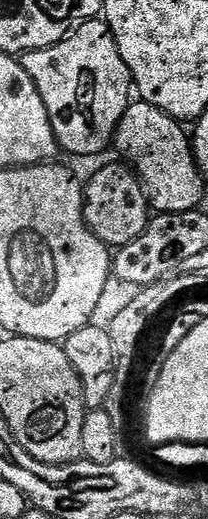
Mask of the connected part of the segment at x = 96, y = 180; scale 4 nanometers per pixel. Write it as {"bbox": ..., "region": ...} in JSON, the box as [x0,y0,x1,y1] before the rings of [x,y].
{"bbox":[82,164,152,247],"region":[[[129,164],[106,165],[98,169],[84,185],[84,200],[82,210],[86,216],[88,227],[107,247],[117,247],[132,243],[146,229],[152,210],[150,201],[142,186],[138,174],[130,168]]]}

